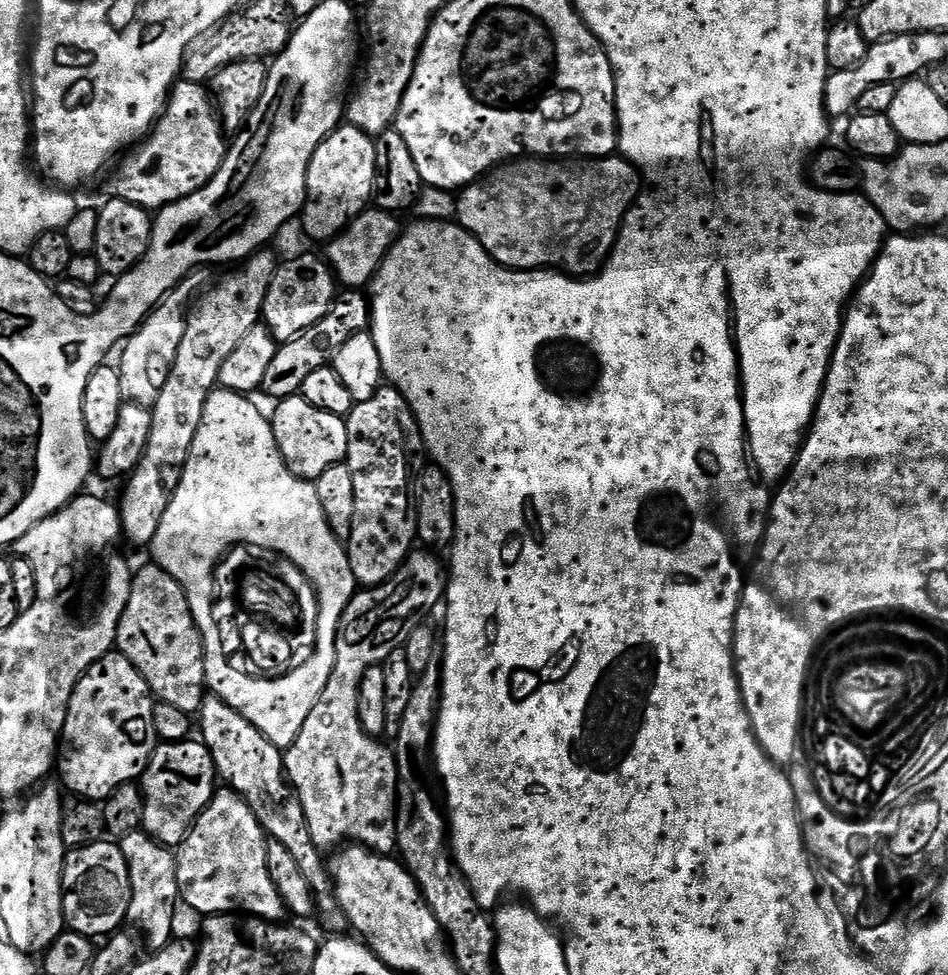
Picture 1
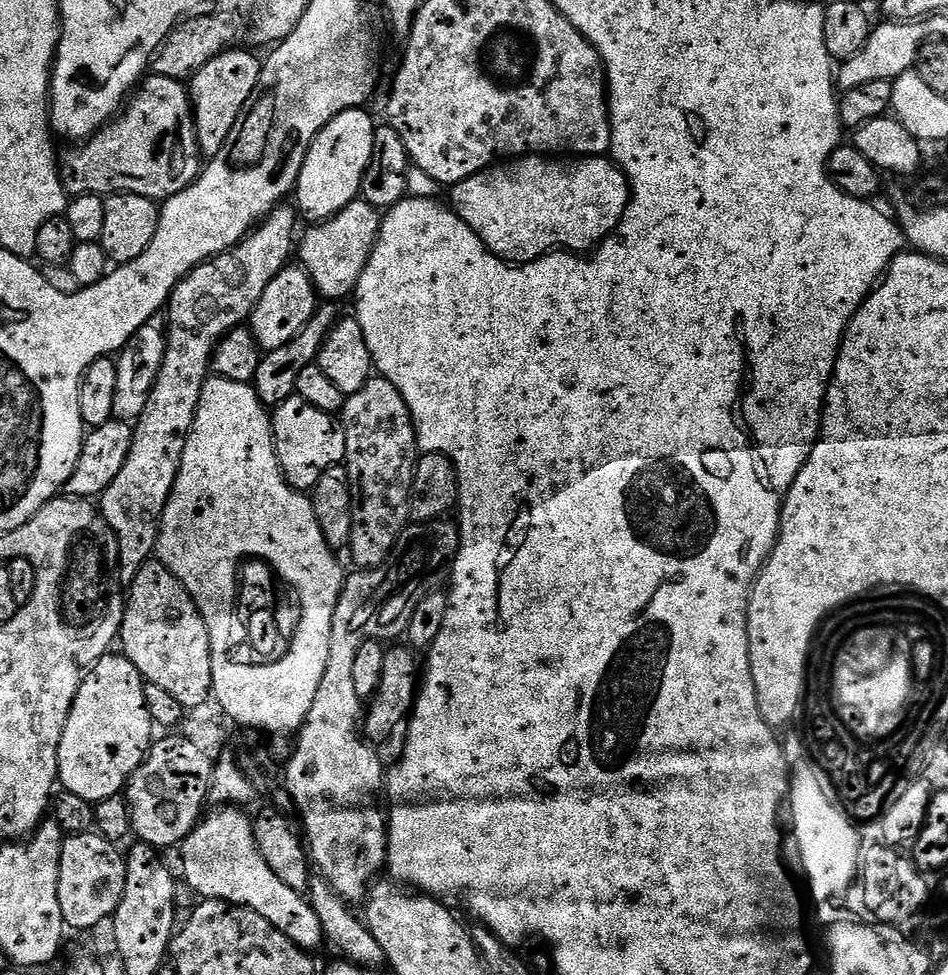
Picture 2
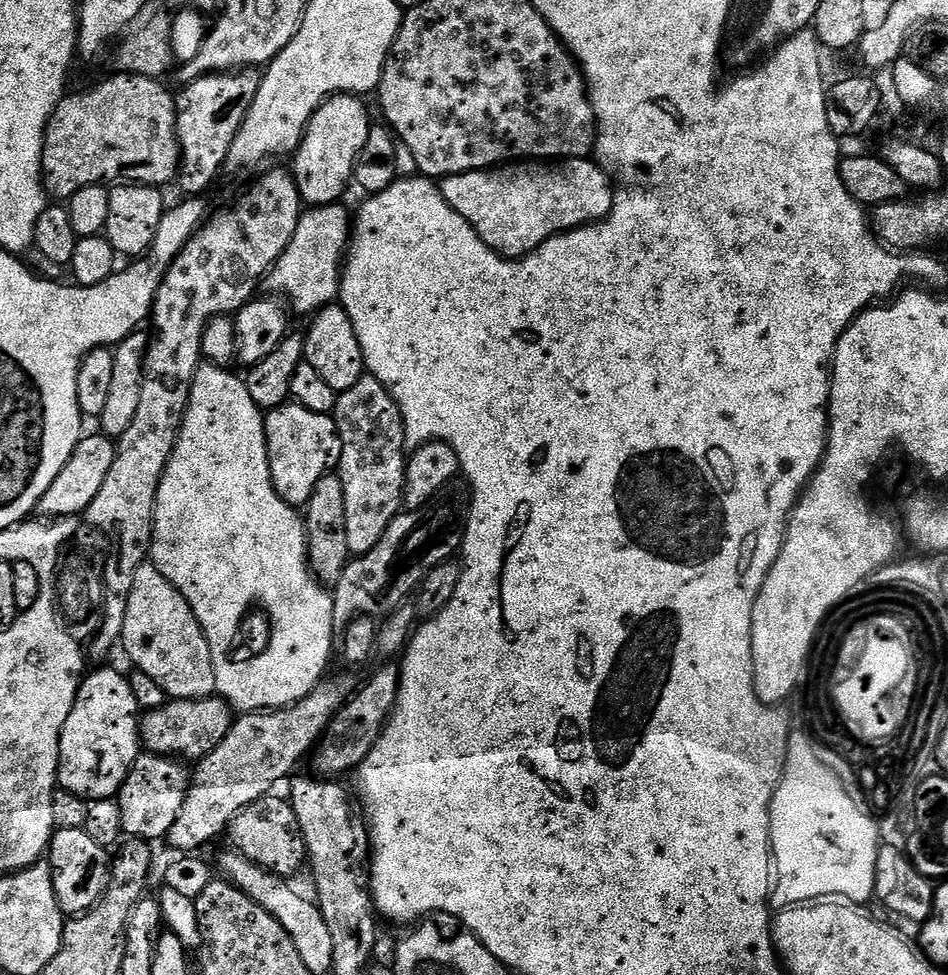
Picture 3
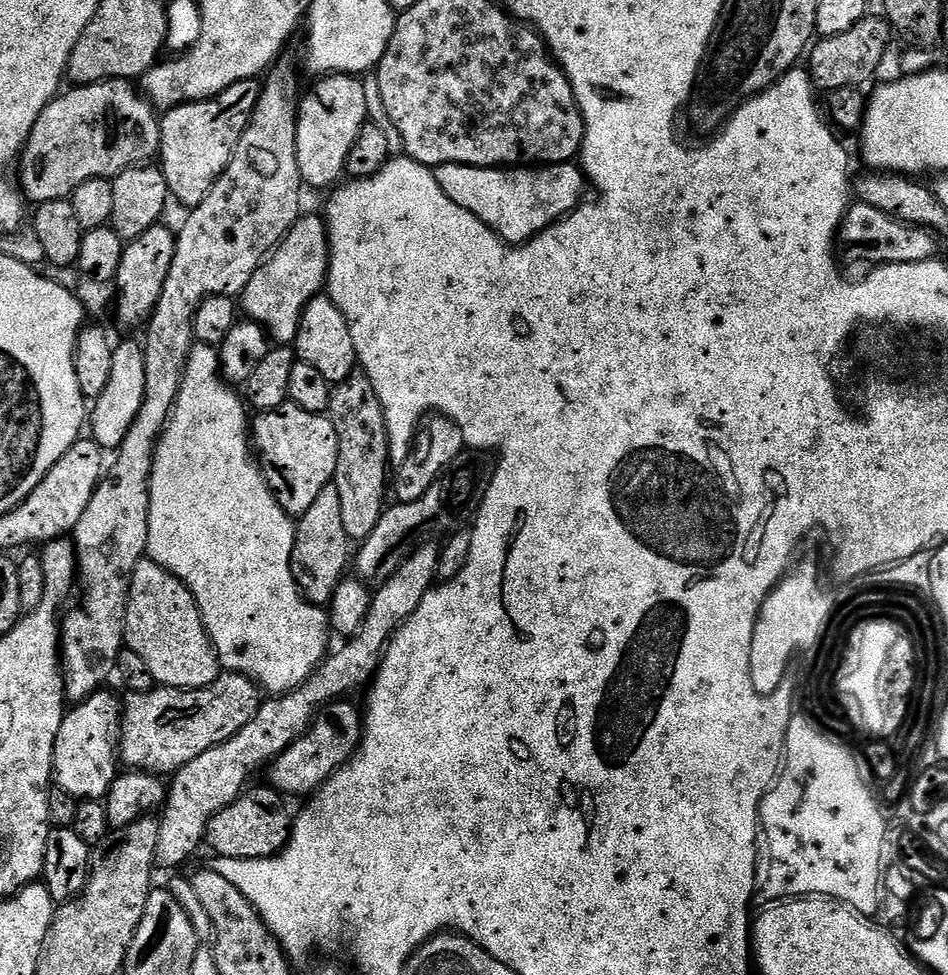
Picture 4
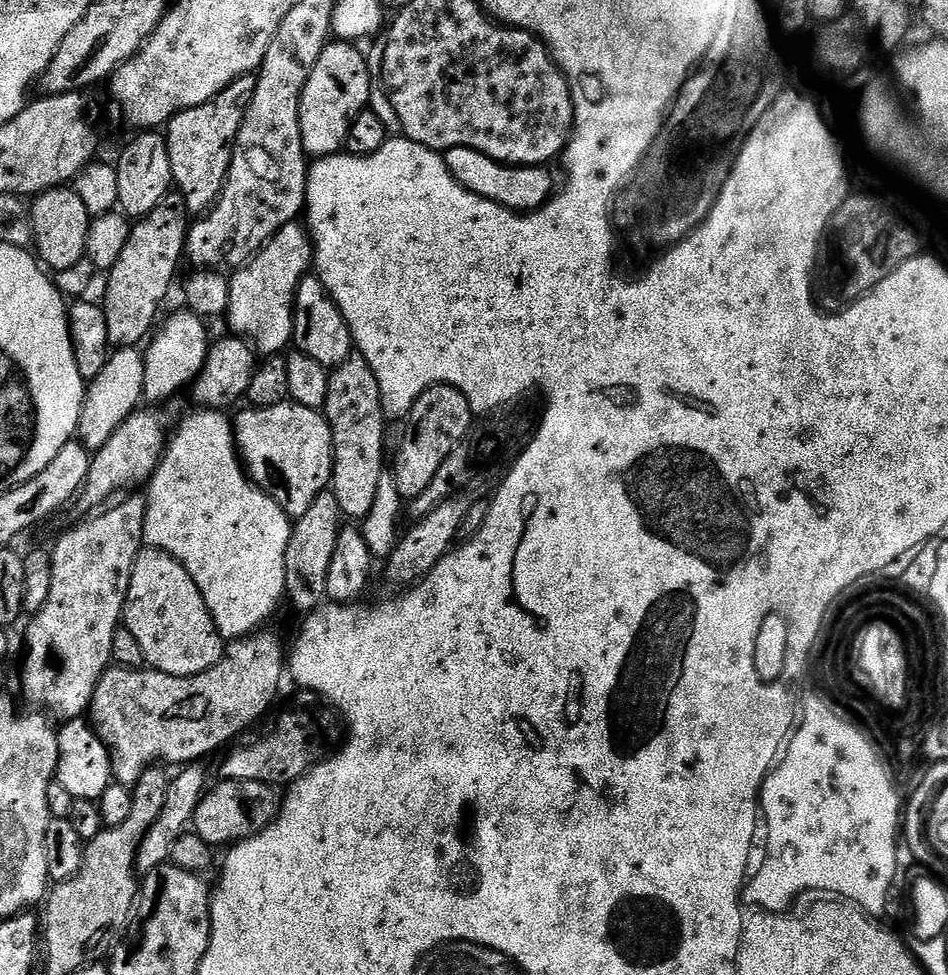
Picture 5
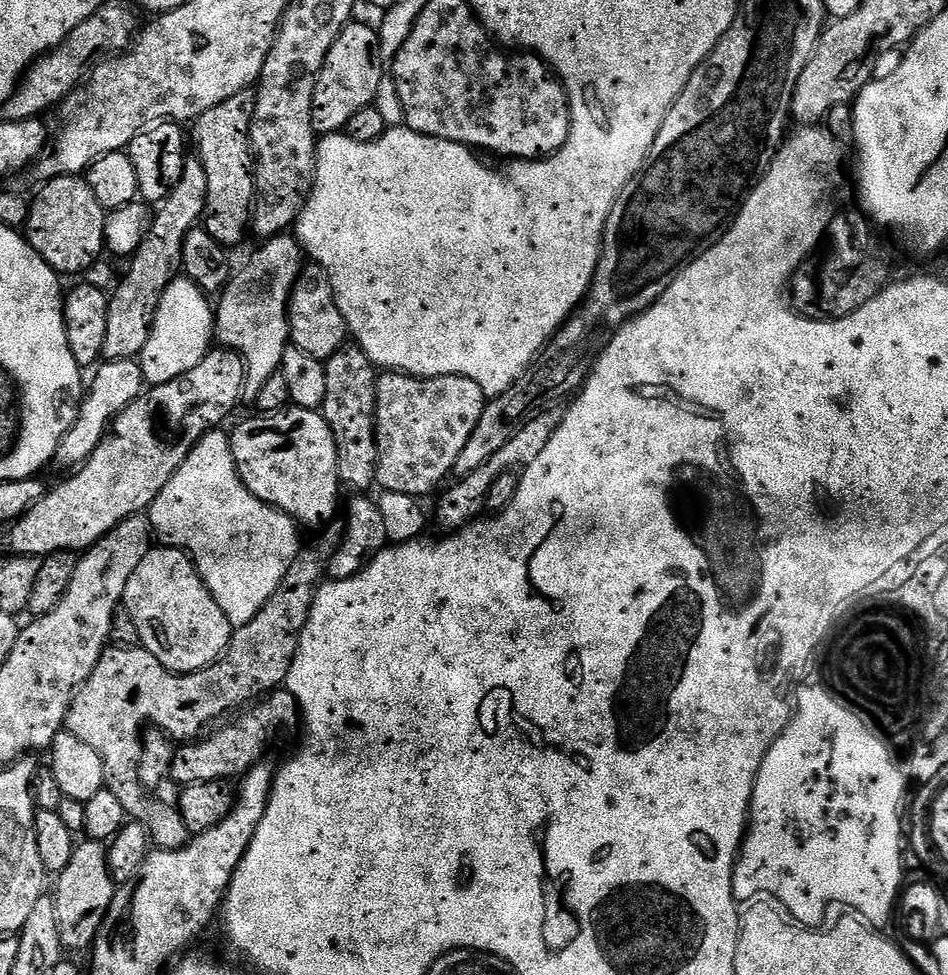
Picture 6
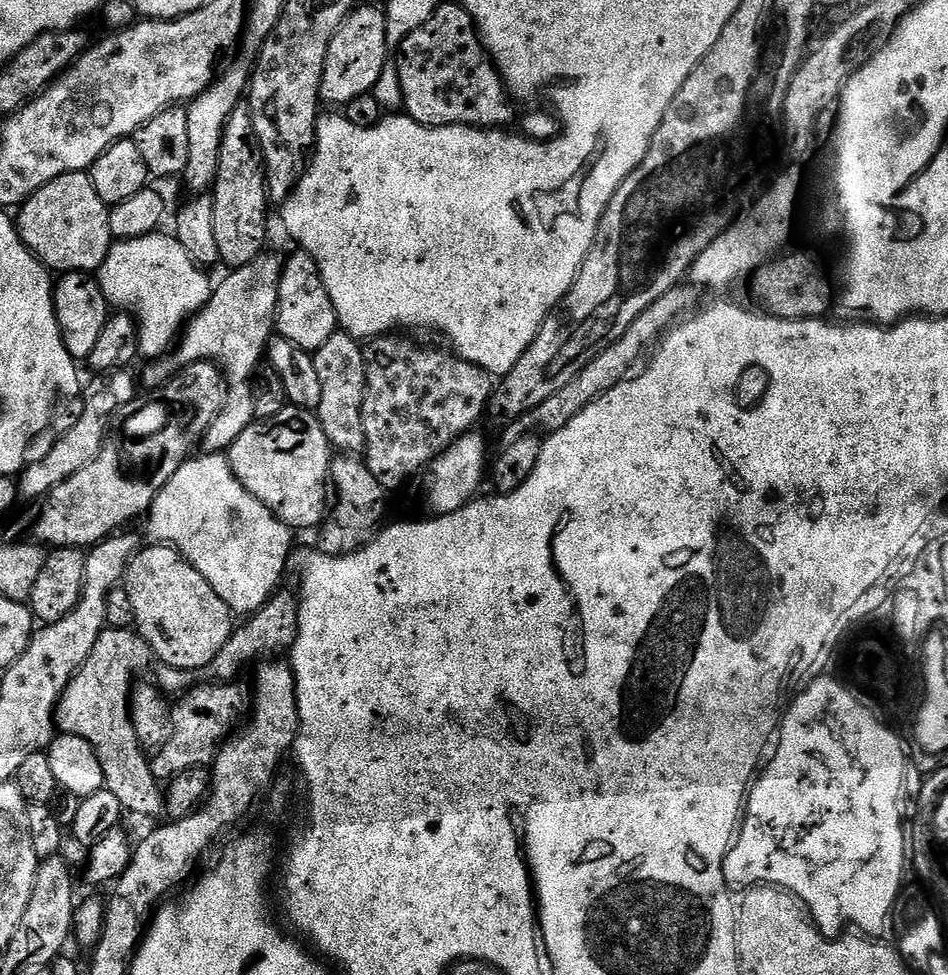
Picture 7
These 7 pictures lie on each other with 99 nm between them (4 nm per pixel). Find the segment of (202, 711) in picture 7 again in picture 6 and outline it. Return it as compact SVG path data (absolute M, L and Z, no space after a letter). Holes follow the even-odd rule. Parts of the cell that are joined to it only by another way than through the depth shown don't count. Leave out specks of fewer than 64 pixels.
M286 690L267 693L259 703L249 707L244 714L244 721L241 722L240 728L236 724L225 723L220 726L225 728L217 727L211 734L177 747L176 757L172 763L171 783L187 786L215 780L232 782L242 778L254 765L265 759L264 751L267 750L268 743L279 734L280 728L292 728L295 724L297 727L302 720L294 694Z

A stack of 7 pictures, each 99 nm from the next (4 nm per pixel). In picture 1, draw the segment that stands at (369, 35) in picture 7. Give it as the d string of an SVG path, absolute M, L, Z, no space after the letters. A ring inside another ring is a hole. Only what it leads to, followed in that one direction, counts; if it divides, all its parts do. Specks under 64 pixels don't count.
M341 123L326 139L320 143L318 150L314 150L314 158L310 158L308 177L308 198L304 201L302 209L302 221L304 220L304 232L312 240L327 242L336 239L354 218L364 213L365 208L373 203L376 190L376 141L367 136L362 130L355 128L353 124Z

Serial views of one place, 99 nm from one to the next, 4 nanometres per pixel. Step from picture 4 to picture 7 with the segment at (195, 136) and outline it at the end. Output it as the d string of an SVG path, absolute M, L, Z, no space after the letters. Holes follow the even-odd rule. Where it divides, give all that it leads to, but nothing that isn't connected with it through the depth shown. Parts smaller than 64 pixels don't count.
M241 106L230 114L222 138L222 154L218 162L218 174L214 191L211 193L214 206L214 239L218 241L220 264L228 270L246 266L265 251L264 243L268 240L268 181L264 179L264 155L256 138L251 107Z

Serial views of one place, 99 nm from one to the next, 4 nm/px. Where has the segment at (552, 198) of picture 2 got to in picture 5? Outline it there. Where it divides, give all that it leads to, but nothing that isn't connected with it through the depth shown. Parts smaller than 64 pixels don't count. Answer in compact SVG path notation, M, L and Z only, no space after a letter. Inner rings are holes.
M451 148L443 153L442 159L448 168L448 173L467 192L491 201L503 209L516 214L531 214L537 208L544 207L554 195L552 176L544 166L522 168L497 164L488 156L475 152L473 148Z

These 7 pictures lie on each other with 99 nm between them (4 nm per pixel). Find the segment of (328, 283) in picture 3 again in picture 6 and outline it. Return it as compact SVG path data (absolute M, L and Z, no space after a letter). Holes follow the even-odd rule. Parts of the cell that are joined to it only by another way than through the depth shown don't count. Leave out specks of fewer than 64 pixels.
M292 234L273 236L252 256L252 261L233 275L219 293L220 305L214 308L214 336L223 347L237 352L248 366L248 380L244 384L244 395L255 398L258 390L266 386L266 378L280 370L282 354L290 347L290 333L288 331L288 297L292 294L292 286L296 277L302 271L300 256L302 249L299 239Z

